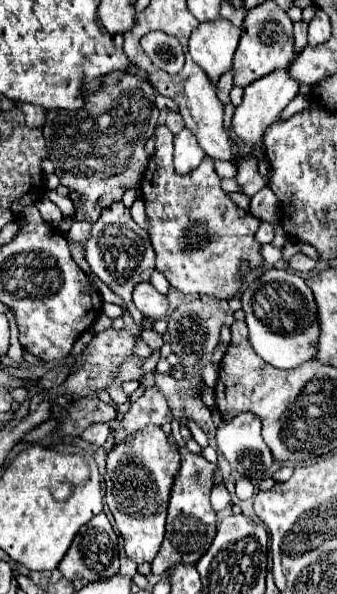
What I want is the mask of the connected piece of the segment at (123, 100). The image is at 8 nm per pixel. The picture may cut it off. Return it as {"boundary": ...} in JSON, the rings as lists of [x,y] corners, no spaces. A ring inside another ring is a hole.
{"boundary":[[[126,72],[108,74],[102,82],[102,88],[96,94],[86,96],[82,110],[46,112],[46,124],[42,130],[48,142],[48,158],[56,168],[60,184],[70,188],[70,192],[80,194],[82,200],[82,206],[76,208],[70,222],[60,222],[57,229],[68,240],[74,261],[87,275],[92,274],[92,270],[86,262],[84,248],[68,236],[71,224],[74,220],[96,222],[102,208],[122,200],[124,190],[140,186],[148,166],[148,154],[144,146],[150,140],[156,124],[158,108],[154,104],[152,86],[146,80]]]}

